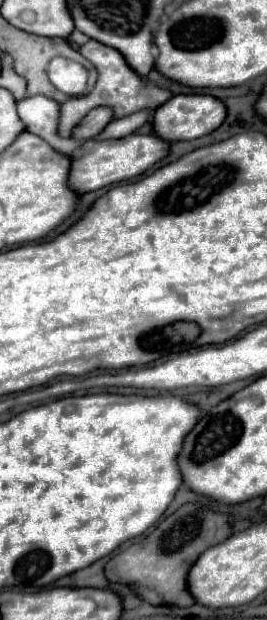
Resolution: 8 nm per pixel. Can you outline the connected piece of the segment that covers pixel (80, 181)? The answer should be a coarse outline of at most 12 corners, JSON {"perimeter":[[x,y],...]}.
{"perimeter":[[155,134],[89,140],[71,154],[69,186],[99,190],[169,156]]}

